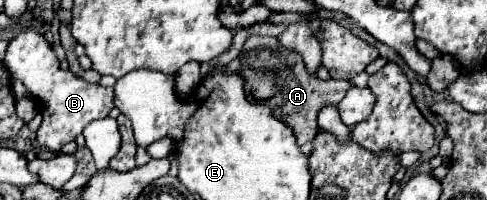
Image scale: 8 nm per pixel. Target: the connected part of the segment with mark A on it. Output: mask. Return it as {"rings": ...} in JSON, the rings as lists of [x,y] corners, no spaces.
{"rings":[[[249,37],[245,41],[243,51],[239,53],[237,59],[233,59],[227,65],[229,73],[239,73],[243,75],[247,81],[255,81],[261,73],[273,73],[275,77],[275,97],[269,99],[269,107],[273,109],[273,115],[277,119],[281,119],[283,123],[287,123],[289,127],[293,127],[297,141],[303,145],[307,141],[313,139],[313,135],[317,133],[317,111],[325,105],[325,103],[333,103],[337,105],[343,95],[353,87],[351,81],[321,81],[313,75],[309,75],[305,71],[305,63],[301,63],[299,55],[293,55],[293,51],[285,51],[285,47],[281,47],[277,43],[275,37]]]}

